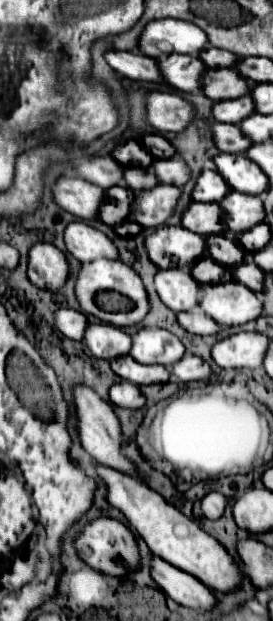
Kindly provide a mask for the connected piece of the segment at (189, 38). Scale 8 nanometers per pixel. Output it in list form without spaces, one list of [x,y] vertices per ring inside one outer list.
[[[164,18],[164,20],[154,20],[146,26],[140,38],[140,50],[146,56],[160,60],[166,54],[156,46],[158,42],[168,42],[176,54],[198,56],[198,52],[202,52],[208,46],[208,36],[202,28],[198,30],[194,22]]]

